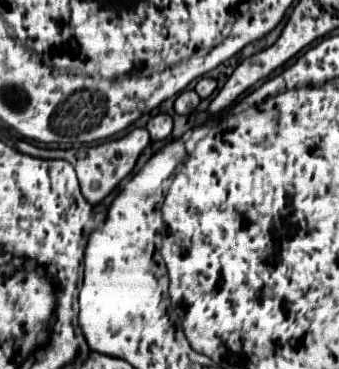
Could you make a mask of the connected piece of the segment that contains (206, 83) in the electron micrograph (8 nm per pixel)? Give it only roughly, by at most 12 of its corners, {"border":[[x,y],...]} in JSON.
{"border":[[202,78],[196,84],[196,94],[208,98],[216,90],[216,80]]}

